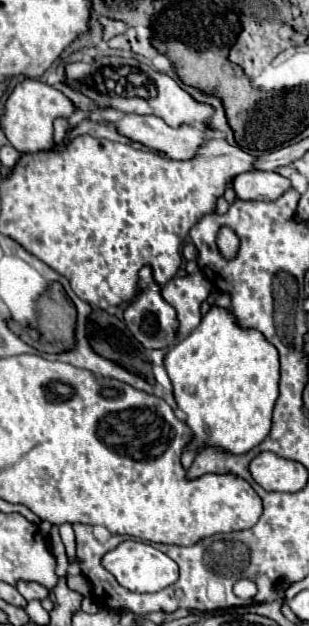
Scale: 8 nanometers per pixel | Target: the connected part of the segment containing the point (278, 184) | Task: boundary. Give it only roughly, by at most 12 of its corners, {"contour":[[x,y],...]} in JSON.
{"contour":[[277,171],[235,177],[241,201],[275,201],[291,189]]}

